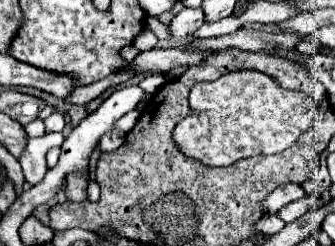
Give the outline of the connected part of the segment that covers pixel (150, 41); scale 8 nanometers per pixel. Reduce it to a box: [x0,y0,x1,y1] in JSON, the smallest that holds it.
[134,27,158,51]

